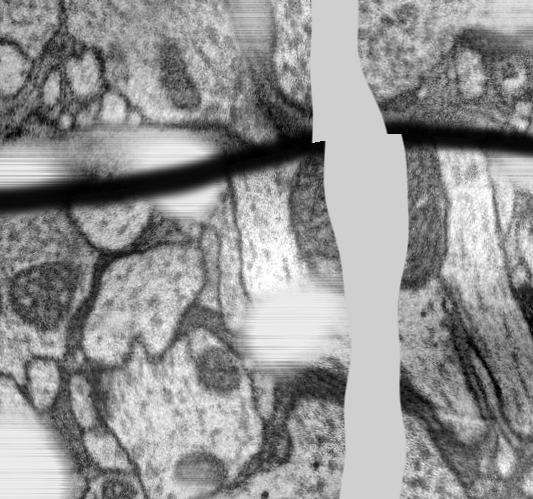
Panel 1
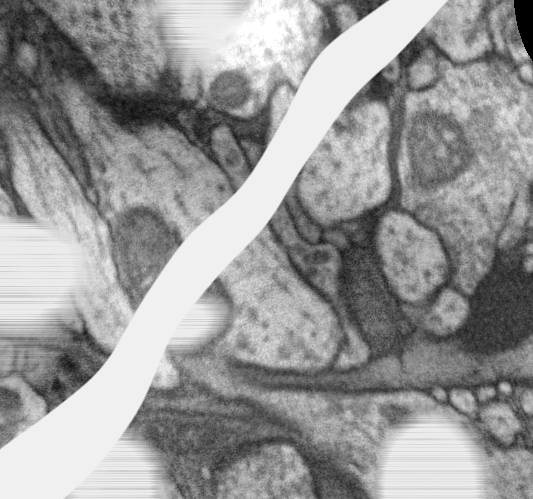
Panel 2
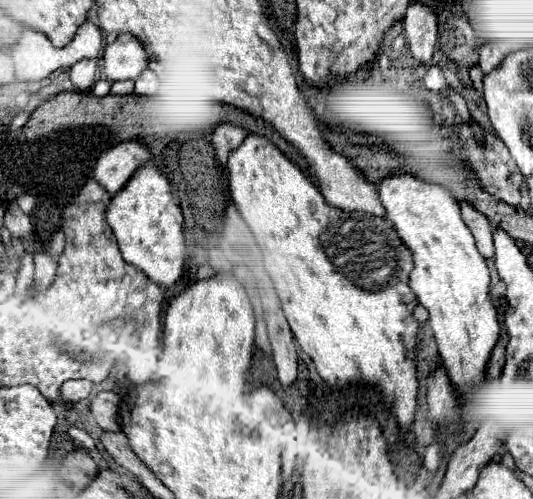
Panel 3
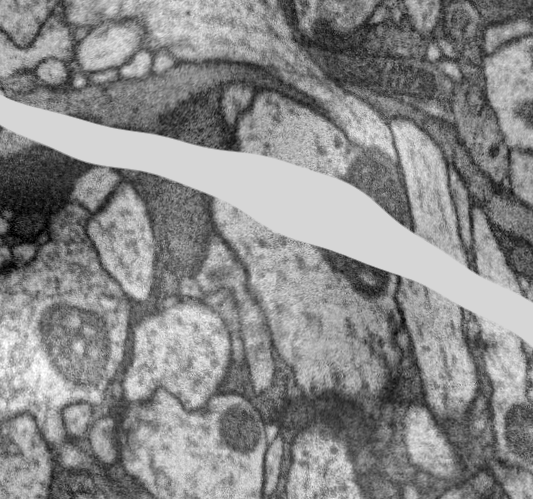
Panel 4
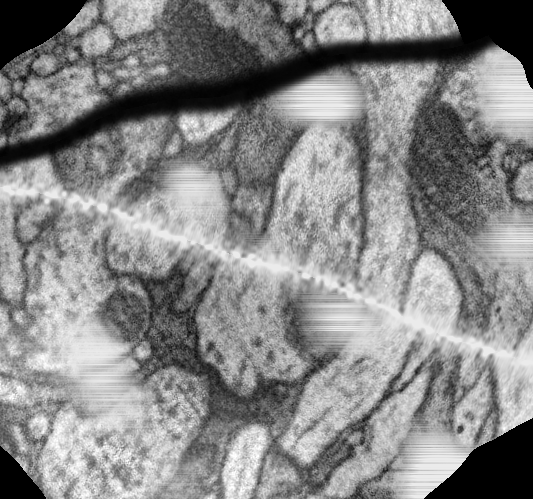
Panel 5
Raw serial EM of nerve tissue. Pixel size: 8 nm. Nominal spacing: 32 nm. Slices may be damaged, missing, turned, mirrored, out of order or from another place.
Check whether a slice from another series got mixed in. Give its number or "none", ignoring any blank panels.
none

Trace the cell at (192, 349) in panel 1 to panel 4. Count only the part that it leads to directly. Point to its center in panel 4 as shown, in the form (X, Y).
(213, 467)

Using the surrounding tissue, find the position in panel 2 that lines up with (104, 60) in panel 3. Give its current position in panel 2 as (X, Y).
(517, 417)

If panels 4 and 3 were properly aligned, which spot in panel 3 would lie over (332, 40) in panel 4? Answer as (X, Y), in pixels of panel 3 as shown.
(336, 78)

